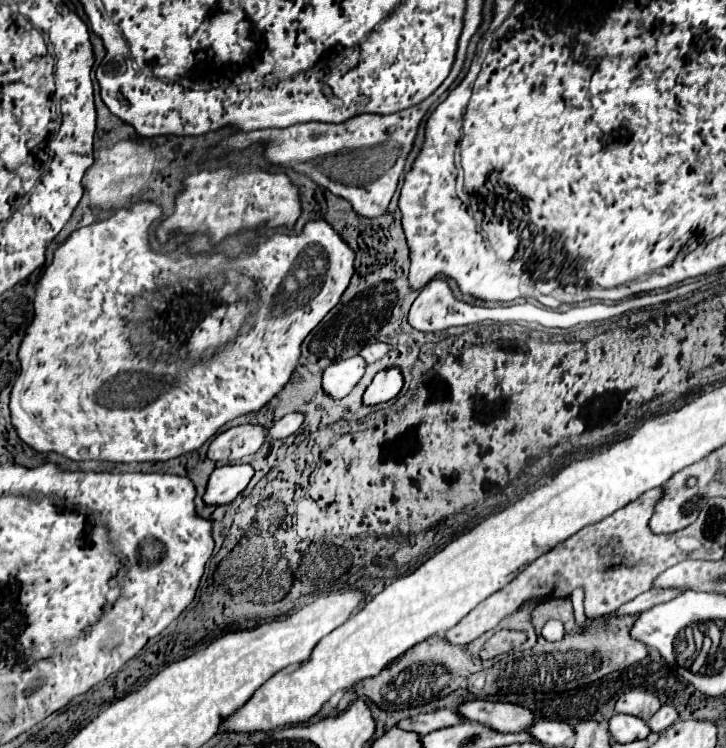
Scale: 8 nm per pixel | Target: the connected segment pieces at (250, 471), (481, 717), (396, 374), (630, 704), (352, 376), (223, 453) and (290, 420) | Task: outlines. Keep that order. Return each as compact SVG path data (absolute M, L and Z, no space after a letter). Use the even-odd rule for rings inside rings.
M228 464L220 466L212 472L204 502L206 504L226 504L232 502L254 476L254 468L250 464Z
M474 700L458 706L458 712L468 720L480 722L498 732L524 732L536 722L532 710L508 702Z
M390 368L386 372L378 372L374 376L374 380L370 382L370 386L364 390L362 394L362 404L366 406L376 406L382 402L388 402L392 398L396 398L396 394L402 388L402 374L398 368Z
M630 690L622 694L616 702L616 712L632 714L642 720L648 720L658 708L660 708L660 700L654 694L644 690Z
M352 356L348 360L336 362L324 370L322 376L322 388L336 400L344 398L352 386L358 384L358 380L364 376L366 360L362 356Z
M244 424L236 428L228 428L218 434L210 448L208 458L216 462L238 462L244 456L250 456L262 448L266 442L266 428L260 424Z
M290 412L284 418L276 420L276 424L268 430L268 440L276 440L276 438L286 438L290 434L294 434L304 422L304 414L302 412Z

